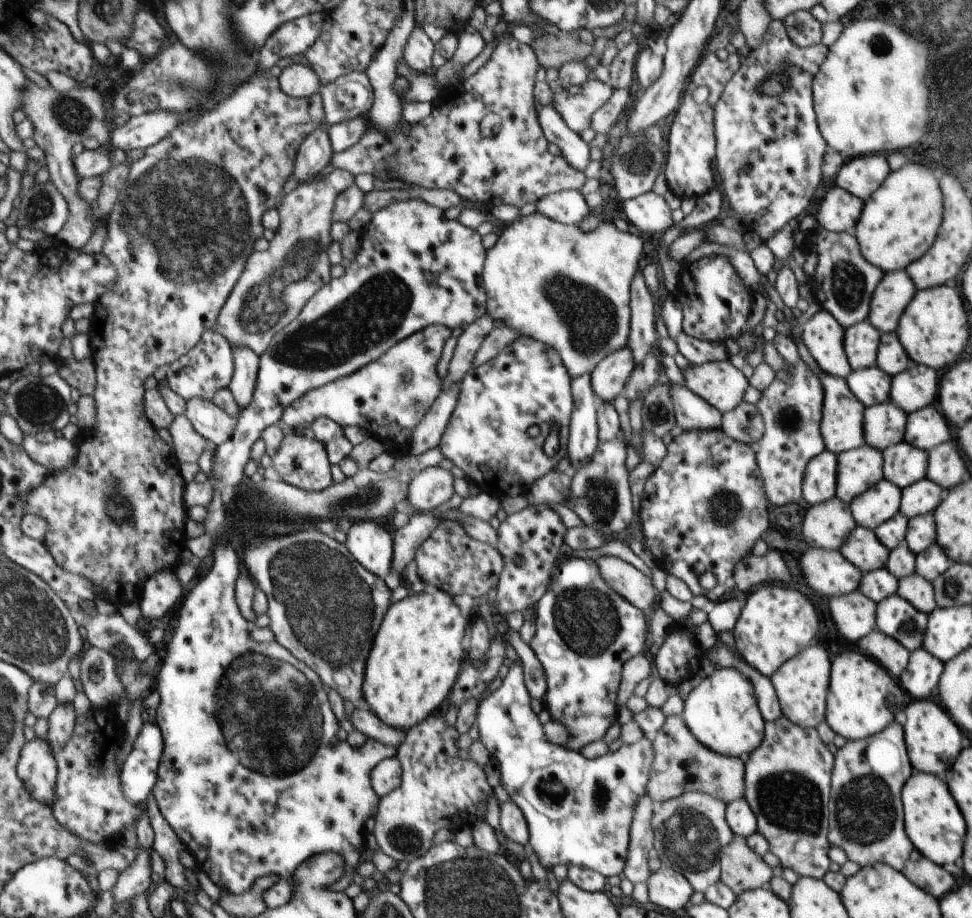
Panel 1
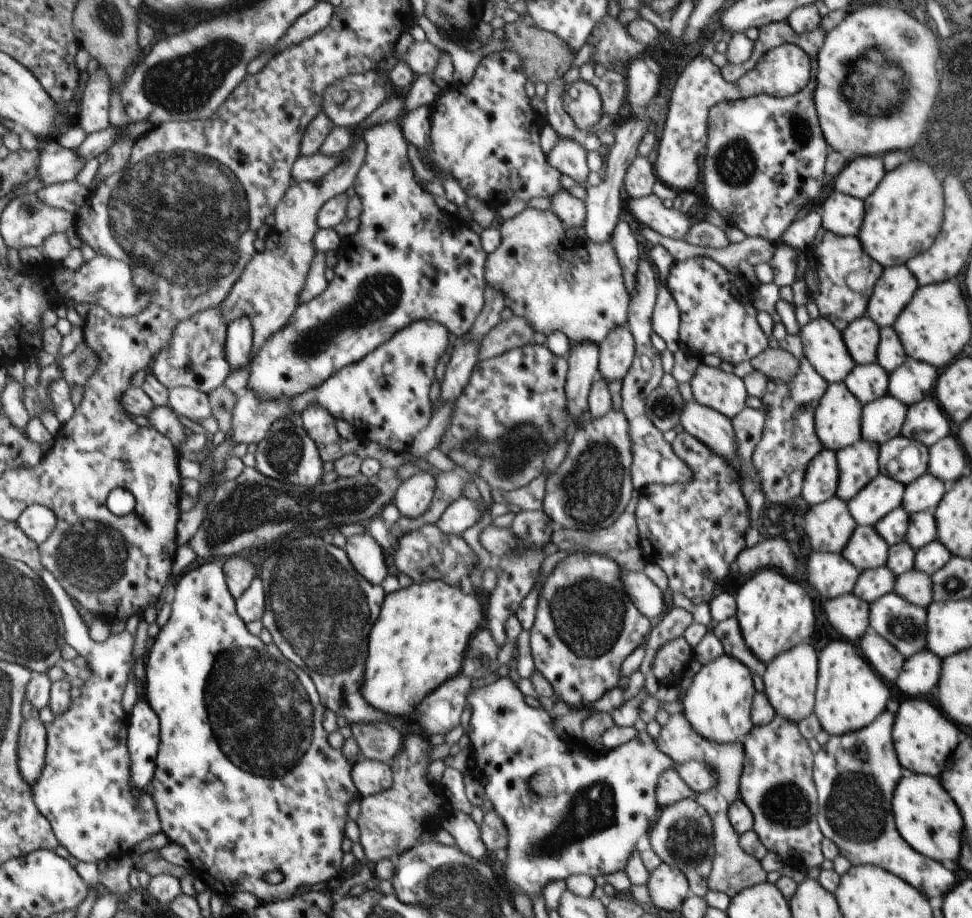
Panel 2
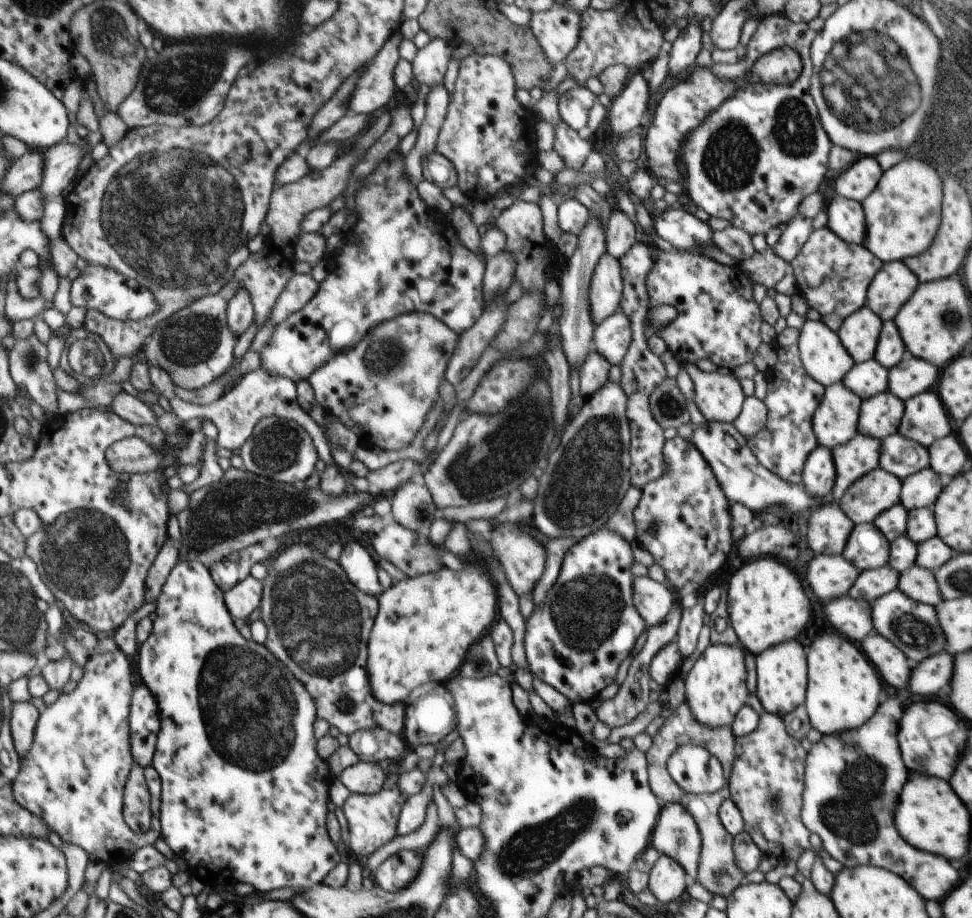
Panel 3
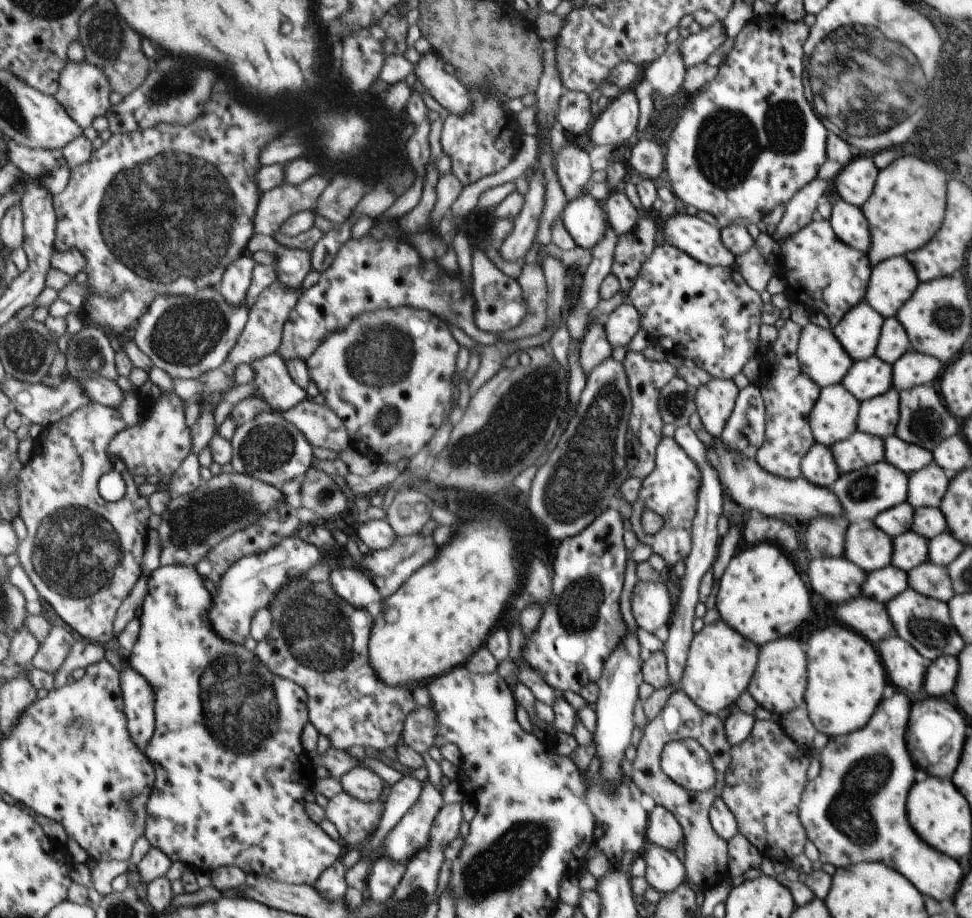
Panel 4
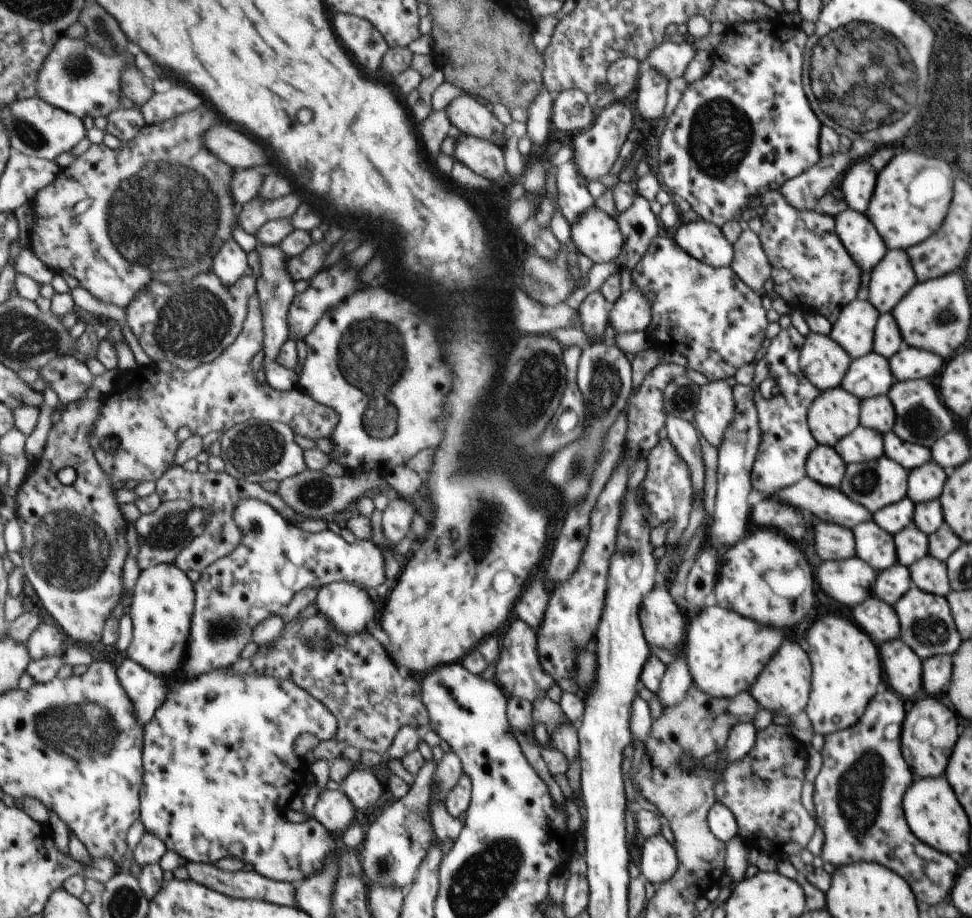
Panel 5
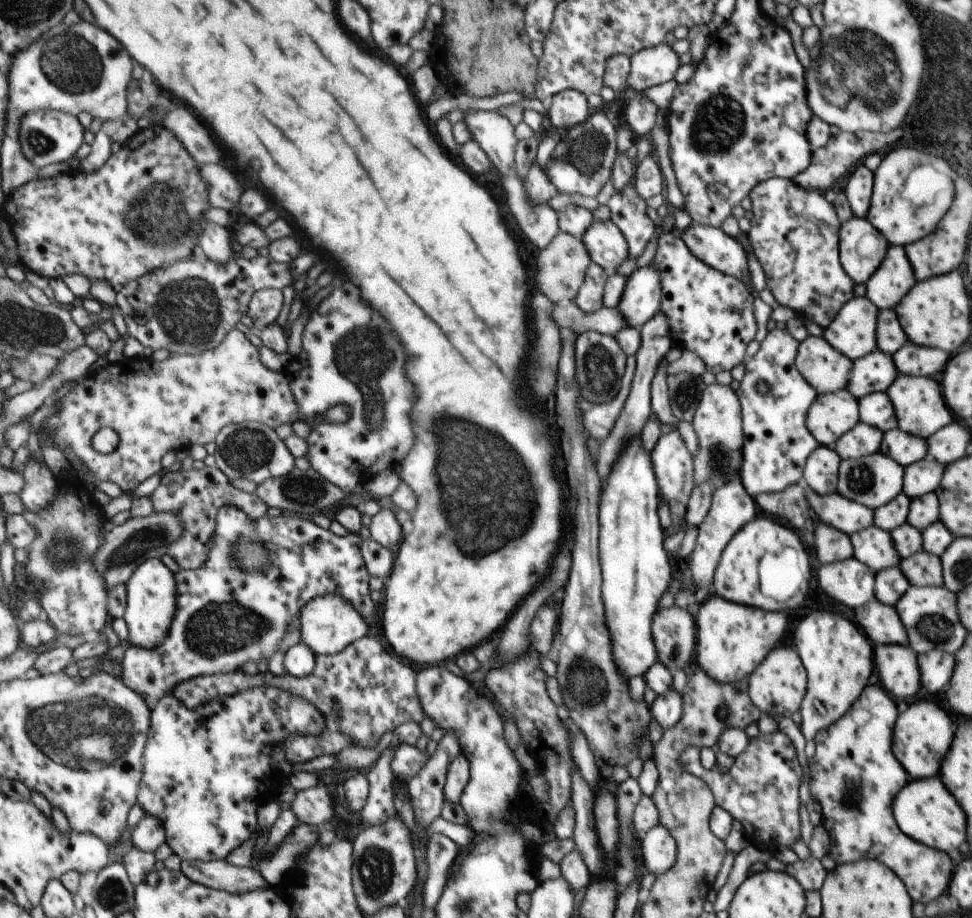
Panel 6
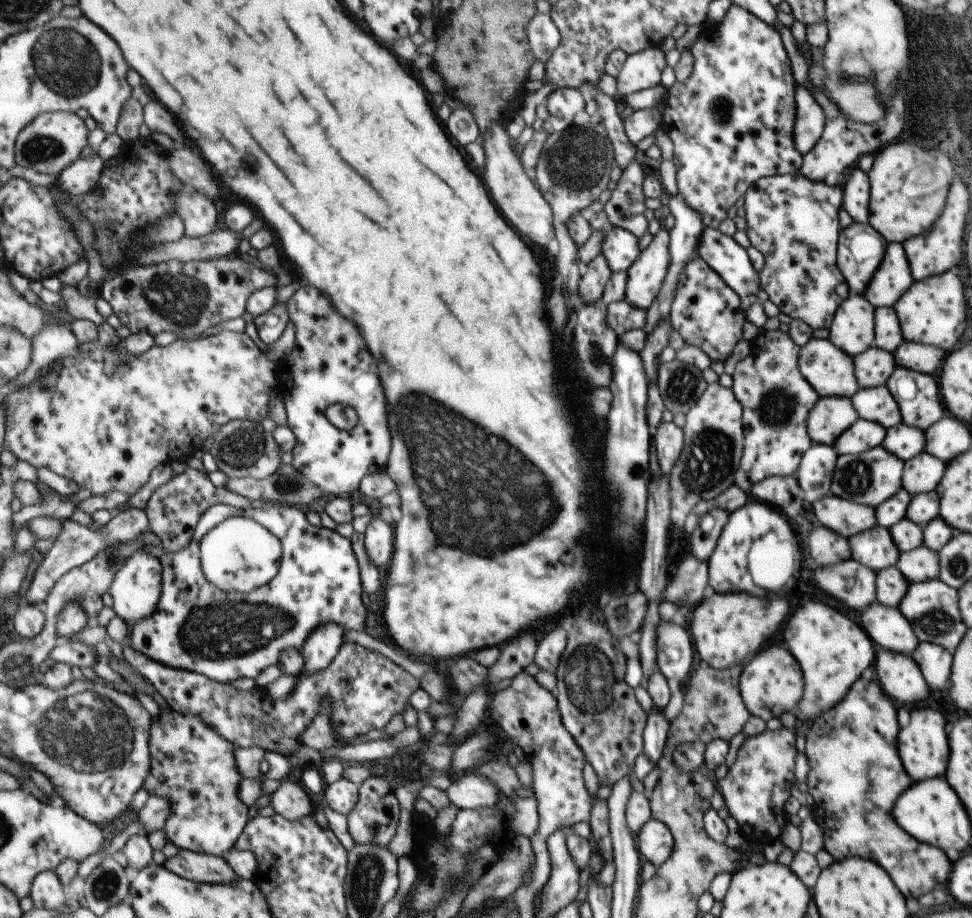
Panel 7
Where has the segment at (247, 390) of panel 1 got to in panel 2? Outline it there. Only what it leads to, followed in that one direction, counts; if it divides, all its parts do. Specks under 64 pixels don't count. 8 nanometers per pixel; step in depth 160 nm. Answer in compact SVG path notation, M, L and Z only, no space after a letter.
M248 317L228 324L227 352L232 370L250 367L251 352L254 346L253 322Z

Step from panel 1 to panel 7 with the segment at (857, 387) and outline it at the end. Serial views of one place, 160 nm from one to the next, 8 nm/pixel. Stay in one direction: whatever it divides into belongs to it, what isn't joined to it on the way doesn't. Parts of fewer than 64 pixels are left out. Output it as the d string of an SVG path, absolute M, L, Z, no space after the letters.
M877 347L868 348L860 355L852 357L852 361L859 390L886 385L886 380L897 365L892 353Z

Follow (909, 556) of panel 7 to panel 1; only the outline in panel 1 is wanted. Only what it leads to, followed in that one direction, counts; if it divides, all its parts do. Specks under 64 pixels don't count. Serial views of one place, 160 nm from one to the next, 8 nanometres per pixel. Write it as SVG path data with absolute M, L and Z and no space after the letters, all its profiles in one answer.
M915 572L899 580L895 593L926 615L937 608L932 583Z

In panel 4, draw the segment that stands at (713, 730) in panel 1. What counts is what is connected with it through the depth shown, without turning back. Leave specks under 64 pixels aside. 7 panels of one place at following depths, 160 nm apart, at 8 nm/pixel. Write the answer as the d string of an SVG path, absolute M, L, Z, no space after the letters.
M719 620L693 635L686 663L680 678L679 689L703 712L717 714L729 708L733 700L747 688L759 660L759 647L741 636L729 624Z

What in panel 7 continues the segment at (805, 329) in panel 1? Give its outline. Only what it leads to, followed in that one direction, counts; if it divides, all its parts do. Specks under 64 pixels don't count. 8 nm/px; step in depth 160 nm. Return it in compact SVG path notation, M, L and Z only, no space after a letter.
M811 337L798 352L797 366L809 386L822 397L851 396L859 390L854 373L852 357L841 352L827 339Z

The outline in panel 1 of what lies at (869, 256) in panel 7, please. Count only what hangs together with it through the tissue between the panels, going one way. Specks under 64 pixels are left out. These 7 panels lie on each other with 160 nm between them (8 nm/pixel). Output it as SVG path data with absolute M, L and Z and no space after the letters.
M837 186L830 188L815 214L818 228L840 233L852 231L861 212L861 200Z

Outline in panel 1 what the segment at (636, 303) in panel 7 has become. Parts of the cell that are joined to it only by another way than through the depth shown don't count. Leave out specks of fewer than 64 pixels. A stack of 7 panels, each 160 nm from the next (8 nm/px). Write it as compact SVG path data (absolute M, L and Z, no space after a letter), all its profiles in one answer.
M626 346L612 352L590 372L591 390L601 402L611 404L625 386L634 366L635 360Z

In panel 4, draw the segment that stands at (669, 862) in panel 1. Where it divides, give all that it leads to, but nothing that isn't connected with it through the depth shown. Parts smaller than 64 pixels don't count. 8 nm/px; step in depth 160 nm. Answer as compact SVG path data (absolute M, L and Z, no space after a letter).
M661 805L653 806L648 818L649 842L675 853L675 848L684 843L684 831L672 812Z

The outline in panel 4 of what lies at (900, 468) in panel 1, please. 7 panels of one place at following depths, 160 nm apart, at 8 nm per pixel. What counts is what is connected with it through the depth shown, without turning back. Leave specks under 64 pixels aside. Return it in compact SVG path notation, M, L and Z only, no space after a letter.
M895 434L884 441L884 460L907 475L915 474L920 468L933 462L932 453L921 445L907 444Z

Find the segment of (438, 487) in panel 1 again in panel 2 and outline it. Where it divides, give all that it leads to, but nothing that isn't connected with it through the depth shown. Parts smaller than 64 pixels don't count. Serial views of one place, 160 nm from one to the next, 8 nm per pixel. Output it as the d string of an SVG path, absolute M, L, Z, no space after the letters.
M417 472L399 484L391 504L397 508L400 516L415 519L428 511L431 496L435 496L434 487L433 476L427 472Z

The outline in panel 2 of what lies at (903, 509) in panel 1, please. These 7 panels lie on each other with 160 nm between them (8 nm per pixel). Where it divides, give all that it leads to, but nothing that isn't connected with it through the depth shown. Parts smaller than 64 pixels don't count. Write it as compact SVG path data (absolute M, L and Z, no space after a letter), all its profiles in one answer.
M926 473L904 486L900 508L903 508L907 515L919 514L926 509L934 510L946 494L947 485L931 473Z

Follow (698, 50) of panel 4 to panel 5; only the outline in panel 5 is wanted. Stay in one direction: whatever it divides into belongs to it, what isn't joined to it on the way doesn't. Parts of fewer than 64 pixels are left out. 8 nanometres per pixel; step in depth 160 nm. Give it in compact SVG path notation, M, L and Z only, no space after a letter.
M686 37L681 43L667 41L660 44L649 51L645 63L673 79L682 76L695 53L696 50L691 47L691 40Z

